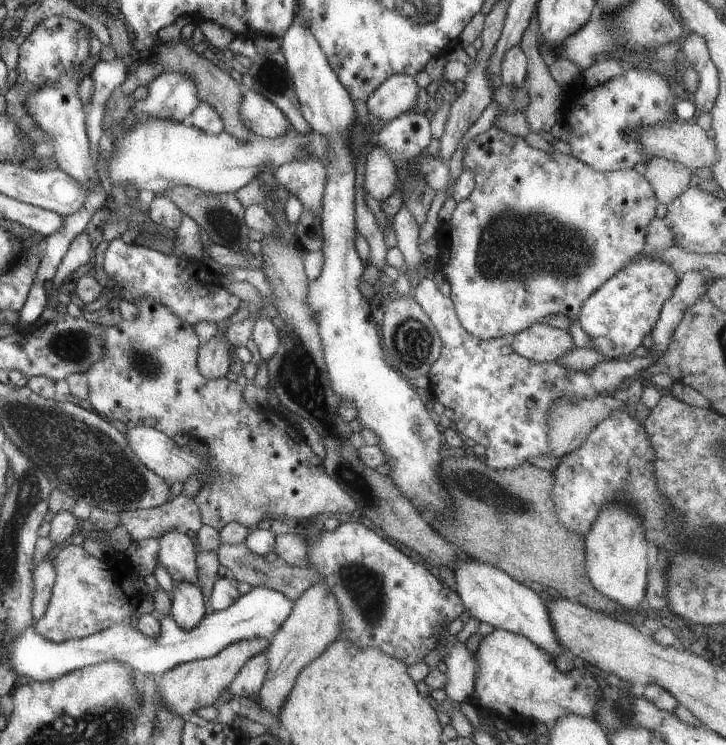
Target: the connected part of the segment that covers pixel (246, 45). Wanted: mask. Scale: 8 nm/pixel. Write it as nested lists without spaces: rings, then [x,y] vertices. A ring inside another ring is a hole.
[[[235,35],[233,40],[228,44],[228,49],[235,55],[245,56],[245,58],[251,60],[251,65],[249,68],[246,68],[247,74],[252,78],[250,88],[253,88],[257,94],[261,94],[265,100],[269,100],[271,104],[275,104],[286,118],[289,119],[291,128],[295,128],[299,134],[309,134],[309,125],[303,120],[299,105],[293,102],[293,94],[295,94],[293,82],[291,82],[289,72],[285,68],[285,58],[283,58],[281,51],[257,52],[253,40],[243,35]]]

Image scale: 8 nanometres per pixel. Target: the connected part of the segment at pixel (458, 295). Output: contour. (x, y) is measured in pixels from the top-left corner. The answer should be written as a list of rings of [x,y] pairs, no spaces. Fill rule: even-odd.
[[[493,125],[468,141],[463,150],[461,162],[462,169],[471,170],[471,174],[473,174],[473,189],[465,199],[455,204],[451,218],[438,224],[435,234],[438,245],[436,271],[440,272],[449,284],[450,298],[459,324],[469,334],[473,334],[475,338],[487,340],[517,334],[529,325],[540,322],[547,314],[561,314],[561,316],[566,316],[571,320],[568,332],[569,336],[572,337],[574,346],[593,350],[593,340],[581,330],[578,323],[579,307],[589,294],[599,288],[602,282],[605,282],[617,270],[629,263],[629,260],[637,258],[647,247],[645,243],[647,224],[655,218],[655,206],[658,204],[649,182],[645,180],[643,175],[639,175],[635,169],[609,172],[593,170],[593,168],[583,164],[569,152],[554,151],[549,153],[533,148],[524,139],[507,134],[507,132],[503,132],[503,130]]]

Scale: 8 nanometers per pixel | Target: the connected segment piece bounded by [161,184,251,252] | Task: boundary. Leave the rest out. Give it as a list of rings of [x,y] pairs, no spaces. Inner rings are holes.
[[[173,186],[171,190],[165,190],[161,192],[161,195],[165,198],[170,198],[173,204],[179,208],[182,214],[192,218],[199,229],[208,234],[212,243],[218,244],[225,248],[233,248],[237,252],[243,252],[248,250],[248,246],[251,243],[248,237],[248,226],[243,222],[243,215],[245,207],[233,193],[211,193],[203,192],[199,188],[193,188],[193,186]]]

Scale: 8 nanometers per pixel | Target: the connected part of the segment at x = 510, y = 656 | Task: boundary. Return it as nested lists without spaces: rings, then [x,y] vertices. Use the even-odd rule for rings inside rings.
[[[493,629],[482,637],[474,653],[477,672],[469,702],[477,710],[483,708],[485,712],[489,708],[503,714],[509,708],[531,722],[541,722],[547,728],[565,714],[594,720],[593,708],[599,698],[599,686],[585,666],[573,666],[570,671],[561,672],[554,664],[555,656],[547,654],[524,636],[501,629]]]

